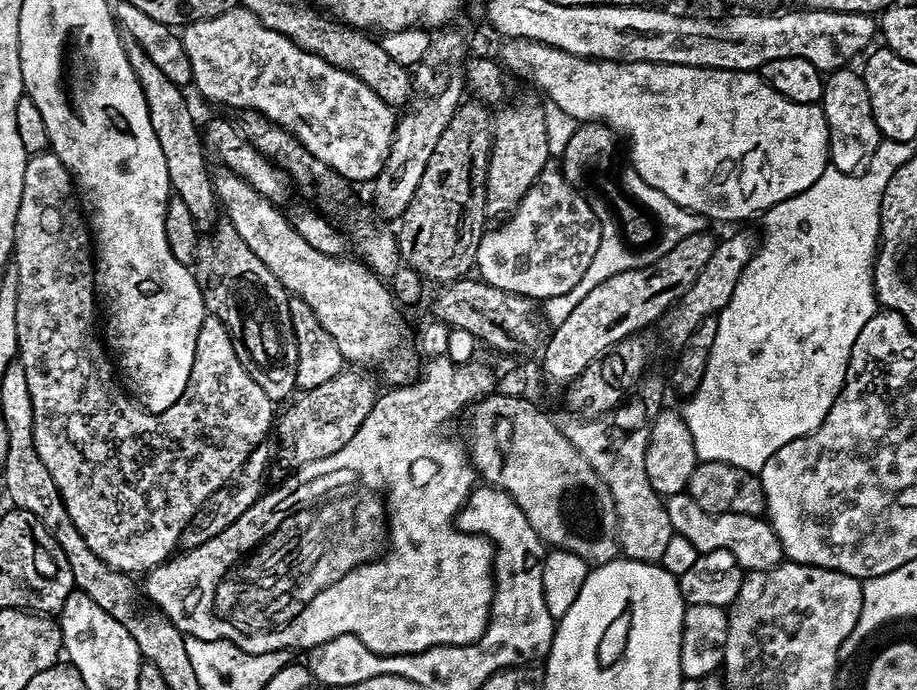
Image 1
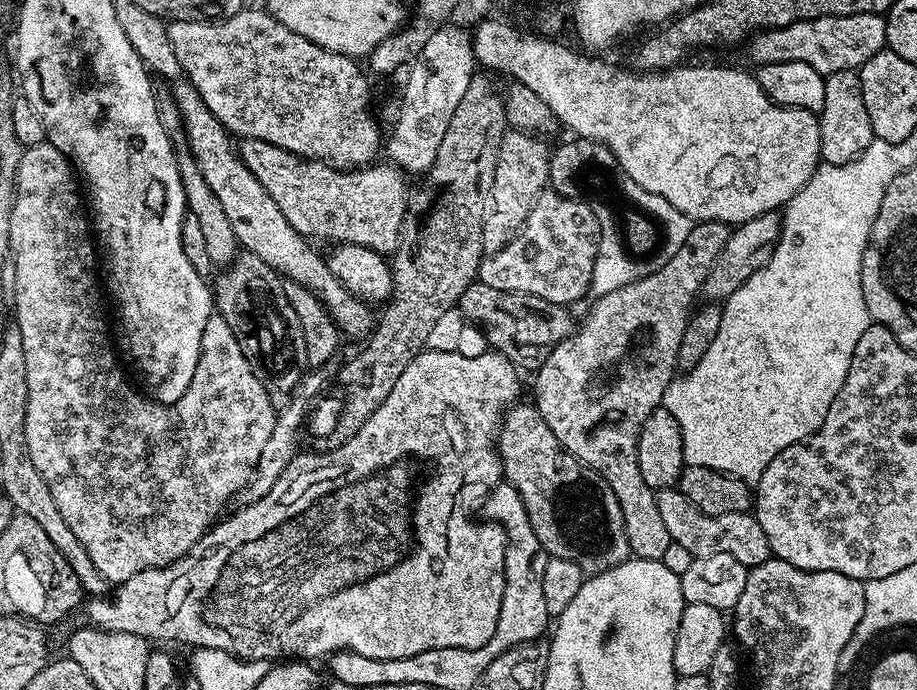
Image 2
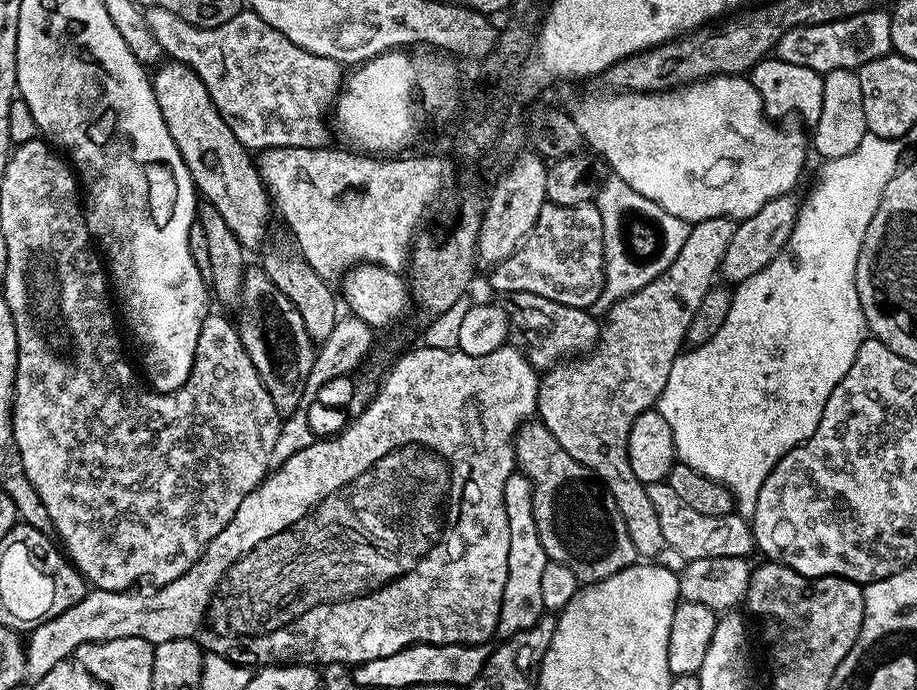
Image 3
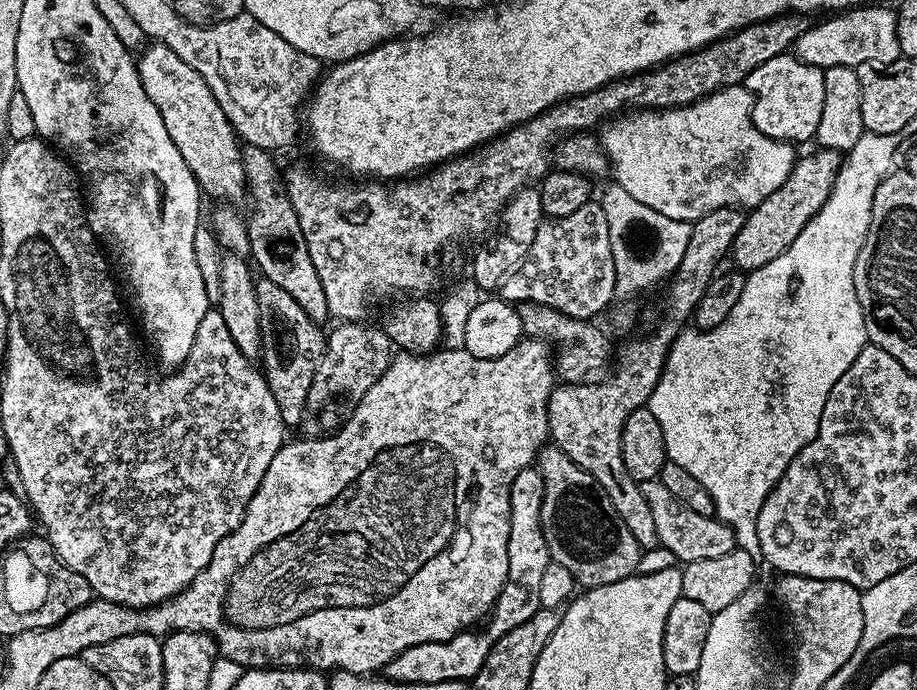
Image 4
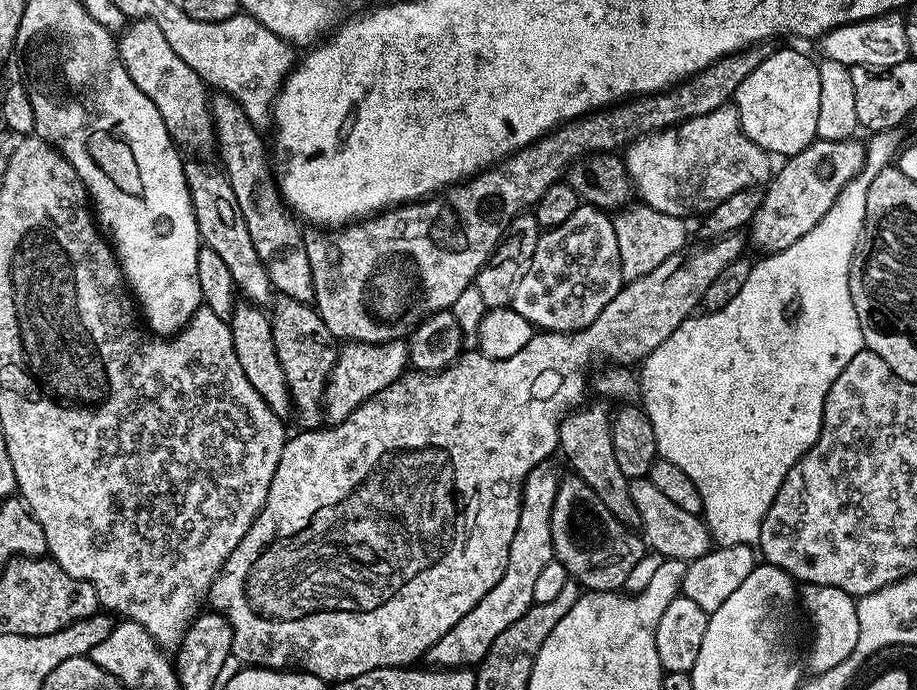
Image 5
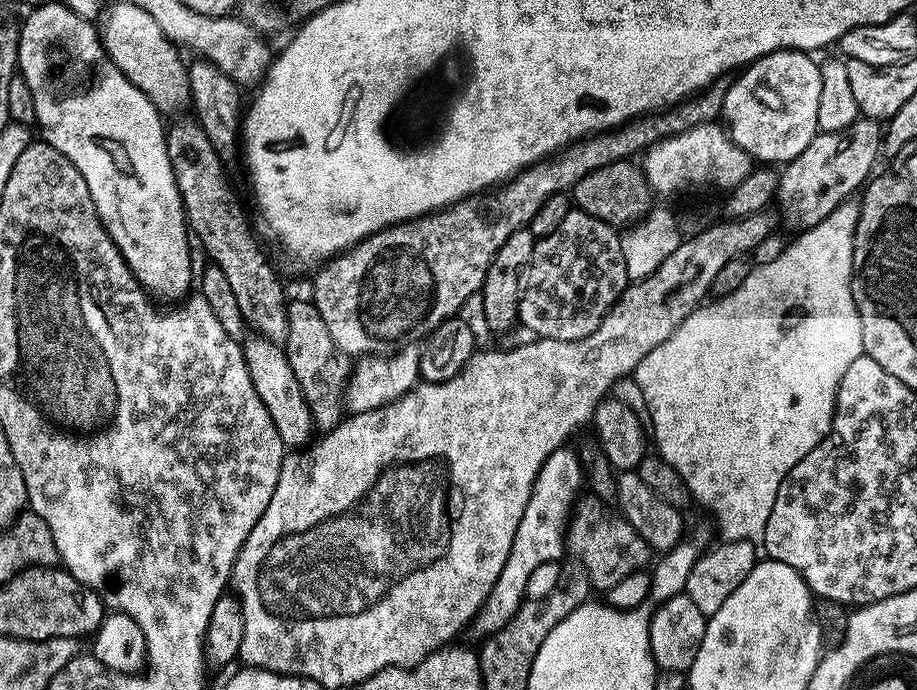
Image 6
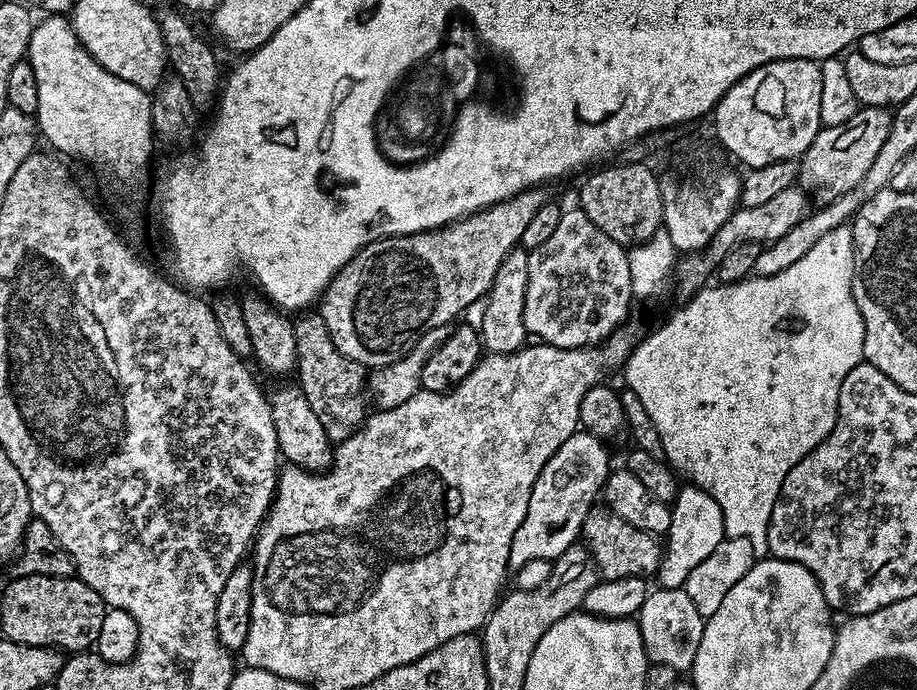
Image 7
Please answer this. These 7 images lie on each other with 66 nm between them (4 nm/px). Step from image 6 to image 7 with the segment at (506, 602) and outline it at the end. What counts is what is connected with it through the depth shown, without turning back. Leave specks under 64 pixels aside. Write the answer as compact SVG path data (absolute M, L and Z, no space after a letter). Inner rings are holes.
M577 430L562 442L562 446L558 446L550 462L542 466L534 482L534 490L530 490L526 518L522 518L522 526L518 526L514 542L510 542L509 569L515 570L526 562L534 562L534 558L554 561L581 539L588 513L603 493L610 471L608 448L605 441L583 430Z

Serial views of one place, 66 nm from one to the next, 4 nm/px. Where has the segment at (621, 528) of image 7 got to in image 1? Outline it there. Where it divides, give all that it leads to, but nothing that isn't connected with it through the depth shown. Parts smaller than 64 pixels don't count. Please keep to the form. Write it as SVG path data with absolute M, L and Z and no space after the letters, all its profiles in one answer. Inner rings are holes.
M493 394L476 401L468 424L472 427L470 456L477 473L485 485L508 492L510 498L518 502L518 510L526 514L526 522L534 526L545 545L578 554L578 558L585 560L589 566L617 559L621 555L618 514L606 482L602 482L594 466L590 466L590 462L578 454L578 450L566 438L563 427L559 423L555 424L534 401L528 399L527 395Z

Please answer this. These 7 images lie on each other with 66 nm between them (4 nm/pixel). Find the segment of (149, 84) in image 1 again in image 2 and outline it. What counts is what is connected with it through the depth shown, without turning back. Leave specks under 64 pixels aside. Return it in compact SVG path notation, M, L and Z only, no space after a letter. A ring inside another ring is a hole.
M161 95L156 101L158 110L158 122L162 122L162 130L170 138L172 148L176 152L176 162L178 164L178 174L182 178L182 190L188 203L187 211L194 218L198 218L198 223L202 230L203 238L206 242L206 254L210 254L210 262L214 266L227 266L237 259L238 245L236 242L236 231L234 226L230 226L230 218L222 210L222 202L214 198L214 190L206 183L206 178L202 178L202 170L198 170L198 162L192 156L192 151L188 149L188 139L184 133L186 125L182 122L177 101L168 96Z

